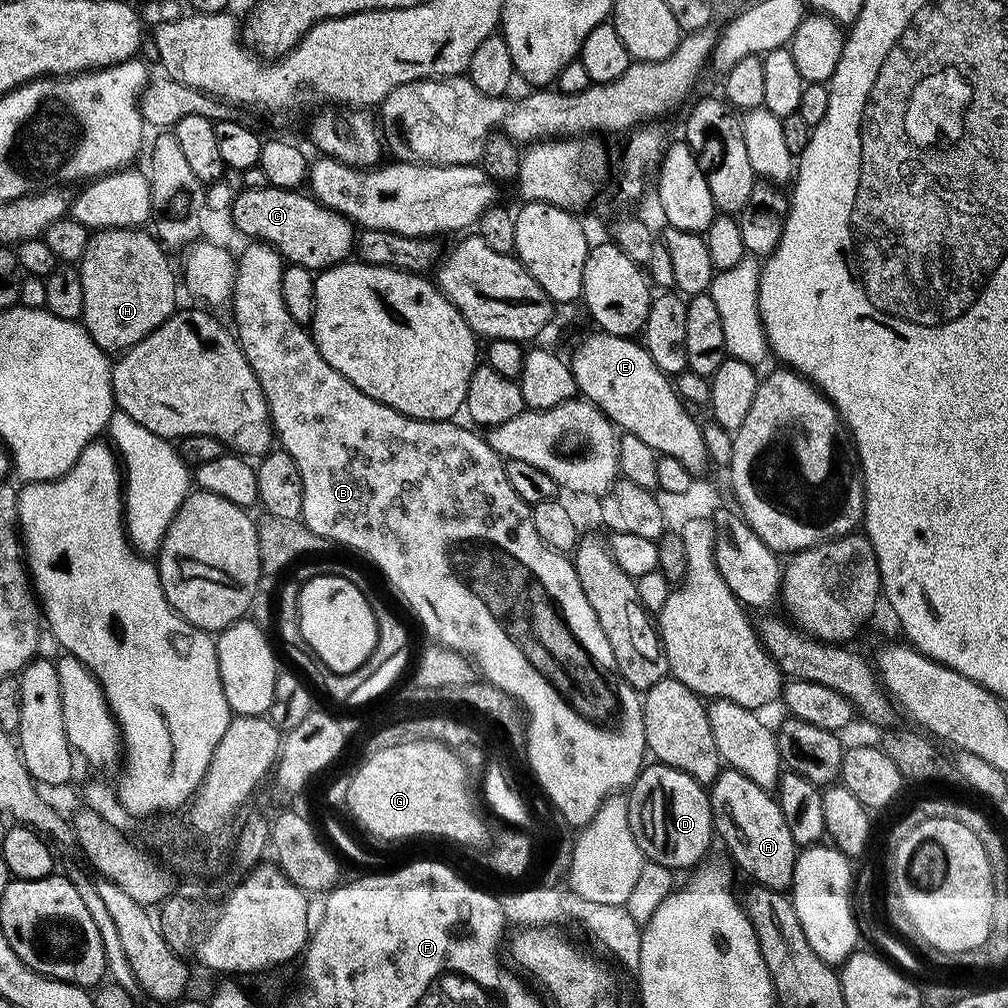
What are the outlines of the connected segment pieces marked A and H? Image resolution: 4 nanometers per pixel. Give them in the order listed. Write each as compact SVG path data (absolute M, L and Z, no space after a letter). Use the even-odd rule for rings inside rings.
M723 769L709 787L708 800L711 803L713 831L724 842L735 864L757 885L776 891L785 891L791 887L793 870L796 868L798 845L792 838L786 818L777 799L765 788L758 786L740 771Z
M137 227L99 229L89 237L78 262L83 290L80 320L99 348L132 348L176 310L177 275L163 245L144 231Z

